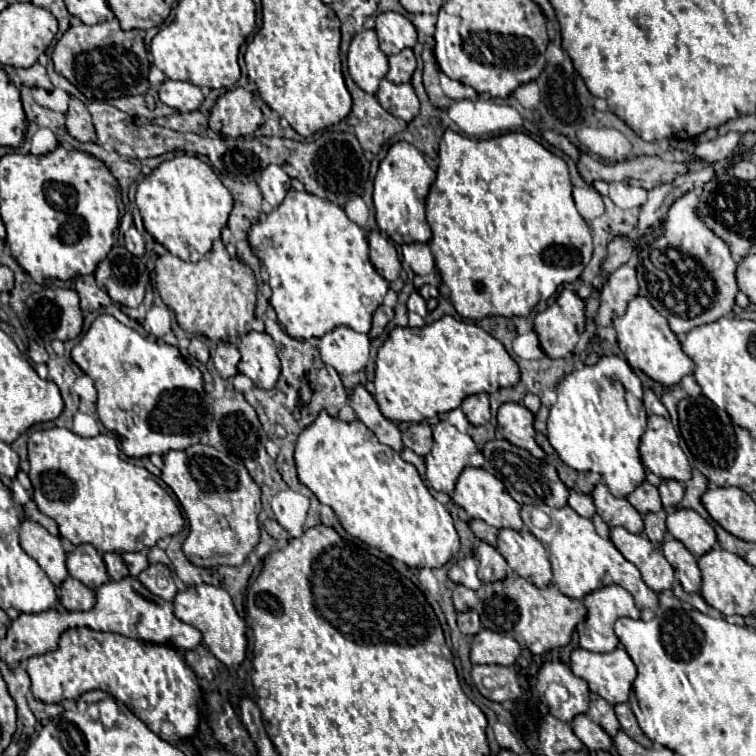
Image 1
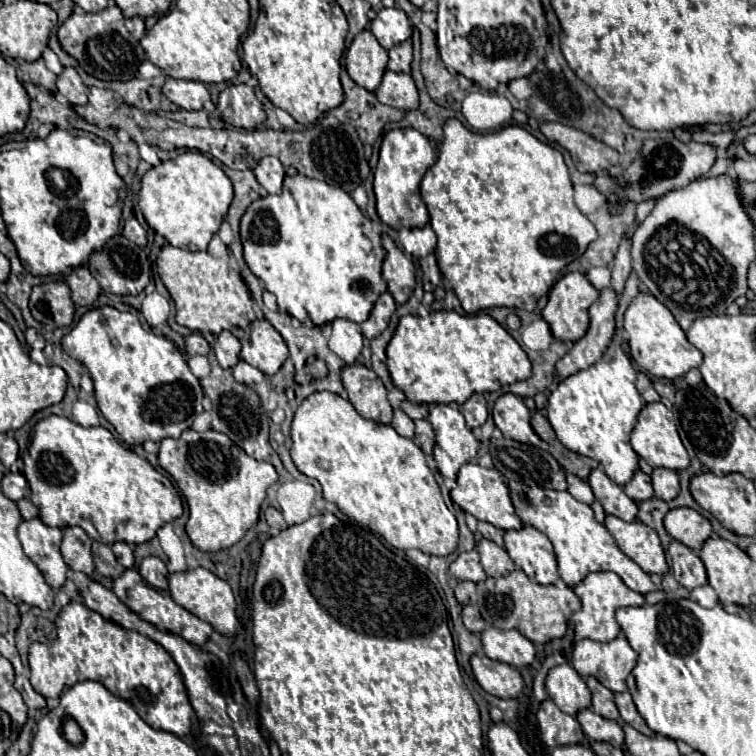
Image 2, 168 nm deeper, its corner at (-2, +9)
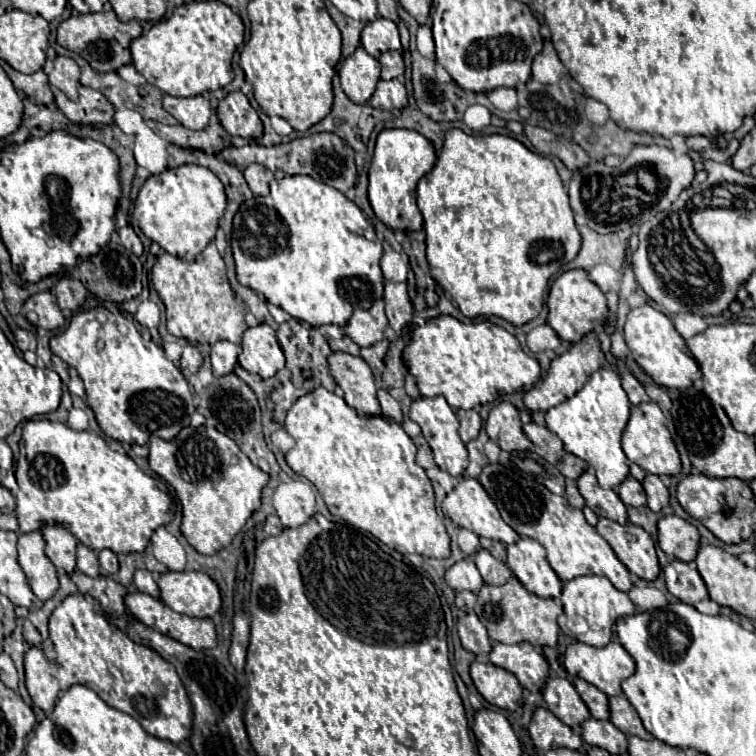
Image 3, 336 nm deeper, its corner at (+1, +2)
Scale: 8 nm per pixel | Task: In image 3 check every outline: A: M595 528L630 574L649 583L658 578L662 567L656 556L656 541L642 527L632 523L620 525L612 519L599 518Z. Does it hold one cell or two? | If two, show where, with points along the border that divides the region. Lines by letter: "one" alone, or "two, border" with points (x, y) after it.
A: one

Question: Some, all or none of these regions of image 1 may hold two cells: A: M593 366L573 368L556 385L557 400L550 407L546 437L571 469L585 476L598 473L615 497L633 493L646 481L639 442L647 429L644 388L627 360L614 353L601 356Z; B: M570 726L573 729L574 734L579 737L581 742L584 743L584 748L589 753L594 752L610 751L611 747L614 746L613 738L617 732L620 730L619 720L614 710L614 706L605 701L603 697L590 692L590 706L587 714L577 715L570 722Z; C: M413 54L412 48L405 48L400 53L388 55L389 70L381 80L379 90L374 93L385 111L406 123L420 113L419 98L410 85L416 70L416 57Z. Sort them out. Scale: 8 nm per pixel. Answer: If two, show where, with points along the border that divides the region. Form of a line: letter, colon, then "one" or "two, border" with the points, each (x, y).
A: one
B: two, border (585, 715), (596, 722), (611, 737)
C: two, border (385, 78), (396, 83), (409, 83)

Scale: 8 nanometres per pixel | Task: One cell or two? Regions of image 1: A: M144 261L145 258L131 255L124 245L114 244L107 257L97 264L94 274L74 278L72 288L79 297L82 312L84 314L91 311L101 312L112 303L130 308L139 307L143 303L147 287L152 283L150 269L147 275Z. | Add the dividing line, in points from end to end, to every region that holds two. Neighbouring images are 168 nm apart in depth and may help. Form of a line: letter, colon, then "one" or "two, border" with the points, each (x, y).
A: two, border (94, 274), (94, 281), (113, 302)

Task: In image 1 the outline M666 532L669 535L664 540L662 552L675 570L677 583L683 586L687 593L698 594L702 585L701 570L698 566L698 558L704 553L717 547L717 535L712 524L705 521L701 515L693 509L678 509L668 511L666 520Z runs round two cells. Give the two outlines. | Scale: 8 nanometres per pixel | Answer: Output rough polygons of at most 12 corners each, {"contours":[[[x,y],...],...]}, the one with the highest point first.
{"contours":[[[693,509],[668,511],[666,532],[697,559],[718,544]],[[669,536],[662,552],[683,590],[698,594],[702,576],[696,556]]]}

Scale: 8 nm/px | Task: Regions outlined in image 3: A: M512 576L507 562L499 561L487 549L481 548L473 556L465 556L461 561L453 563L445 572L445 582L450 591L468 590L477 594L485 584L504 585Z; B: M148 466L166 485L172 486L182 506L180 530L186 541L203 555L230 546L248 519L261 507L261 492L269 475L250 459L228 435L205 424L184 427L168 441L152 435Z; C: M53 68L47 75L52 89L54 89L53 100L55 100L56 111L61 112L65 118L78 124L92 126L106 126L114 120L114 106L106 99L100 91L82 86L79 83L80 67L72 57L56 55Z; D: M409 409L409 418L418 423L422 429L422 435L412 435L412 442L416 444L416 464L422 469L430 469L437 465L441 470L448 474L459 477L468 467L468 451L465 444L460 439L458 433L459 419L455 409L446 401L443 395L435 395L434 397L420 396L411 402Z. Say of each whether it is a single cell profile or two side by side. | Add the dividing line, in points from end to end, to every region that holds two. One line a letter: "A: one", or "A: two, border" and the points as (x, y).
A: two, border (473, 556), (473, 563), (484, 584)
B: one
C: two, border (81, 84), (77, 87), (77, 98), (75, 100), (71, 100), (58, 89), (54, 90)
D: two, border (422, 435), (431, 450), (435, 464)

